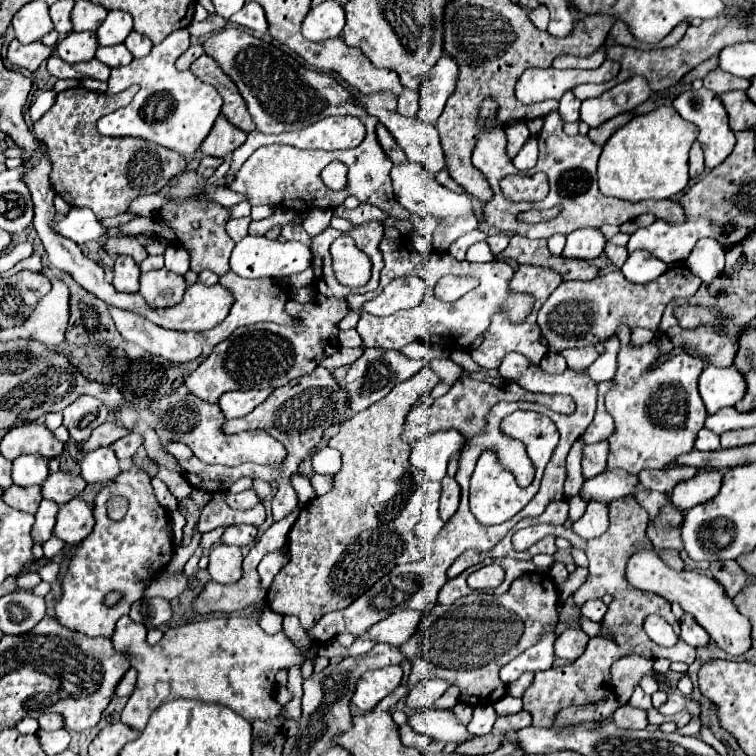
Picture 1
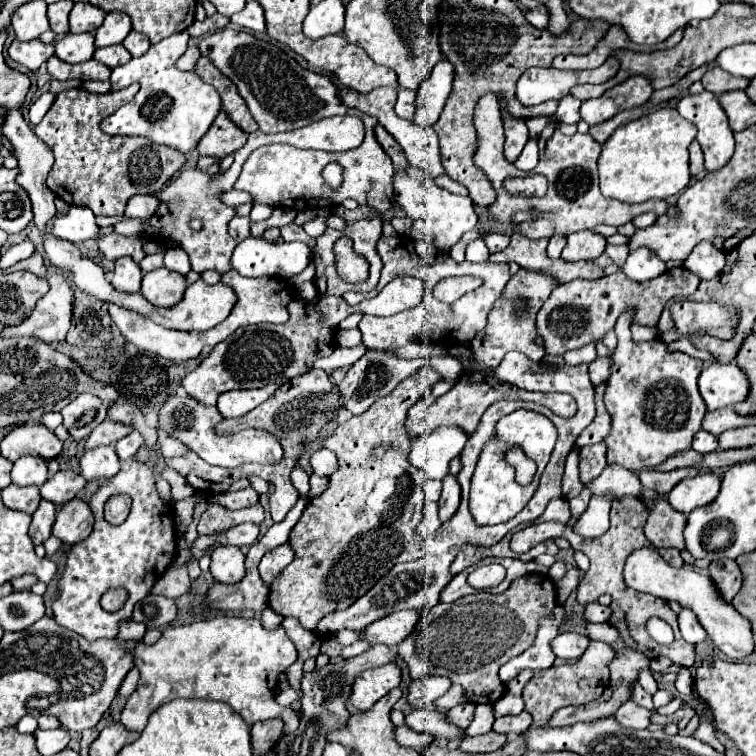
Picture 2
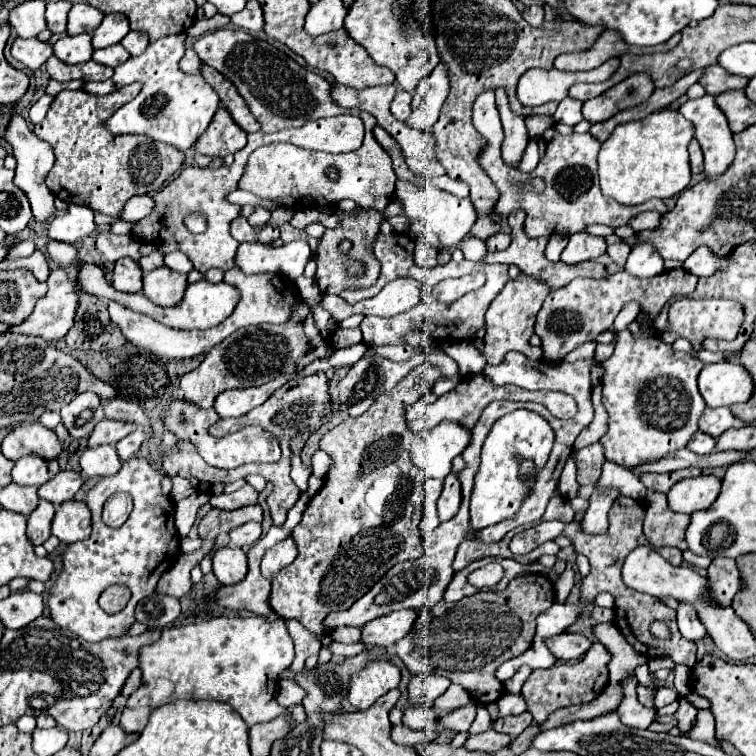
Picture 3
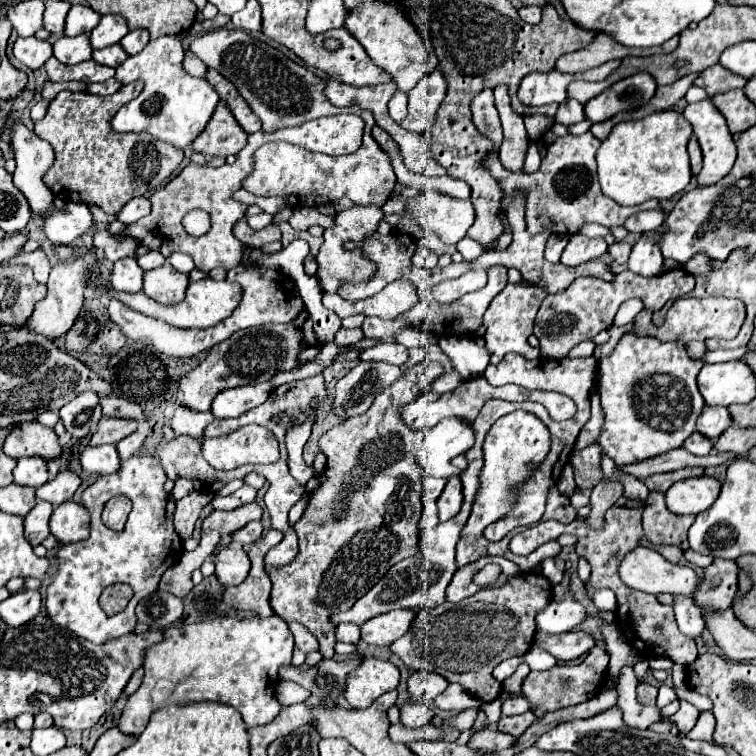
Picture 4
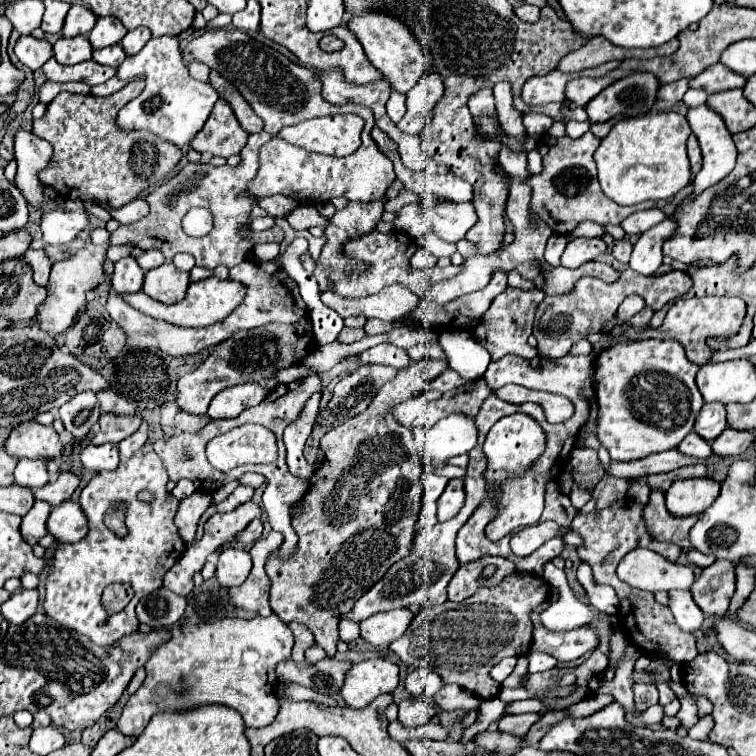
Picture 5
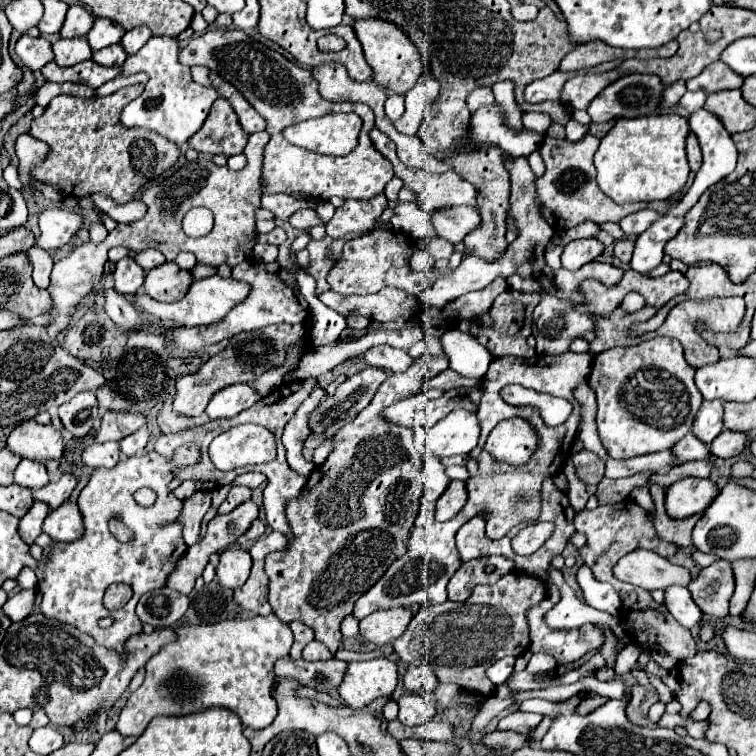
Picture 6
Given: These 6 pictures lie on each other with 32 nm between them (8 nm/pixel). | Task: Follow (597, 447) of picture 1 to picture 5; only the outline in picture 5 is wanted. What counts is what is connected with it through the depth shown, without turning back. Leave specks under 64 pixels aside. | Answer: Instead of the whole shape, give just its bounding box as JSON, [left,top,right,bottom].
[570,448,604,490]

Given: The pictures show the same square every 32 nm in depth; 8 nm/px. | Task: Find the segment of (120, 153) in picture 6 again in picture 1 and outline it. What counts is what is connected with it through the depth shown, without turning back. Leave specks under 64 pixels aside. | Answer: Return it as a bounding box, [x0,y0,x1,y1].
[32,85,186,218]

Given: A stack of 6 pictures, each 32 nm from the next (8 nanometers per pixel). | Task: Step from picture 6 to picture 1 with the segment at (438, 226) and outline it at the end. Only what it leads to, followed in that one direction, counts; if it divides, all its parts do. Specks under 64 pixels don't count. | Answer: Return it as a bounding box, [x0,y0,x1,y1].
[390,162,478,252]

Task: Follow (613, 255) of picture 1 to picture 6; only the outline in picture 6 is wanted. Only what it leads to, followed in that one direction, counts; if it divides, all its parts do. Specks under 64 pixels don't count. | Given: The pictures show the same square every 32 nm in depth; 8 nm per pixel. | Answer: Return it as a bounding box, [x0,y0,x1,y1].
[614,238,634,262]

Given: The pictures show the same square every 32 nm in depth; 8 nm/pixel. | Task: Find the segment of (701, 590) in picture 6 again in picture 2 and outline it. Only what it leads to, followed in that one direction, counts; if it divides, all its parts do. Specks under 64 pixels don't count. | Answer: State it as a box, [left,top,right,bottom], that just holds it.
[708,560,744,602]

